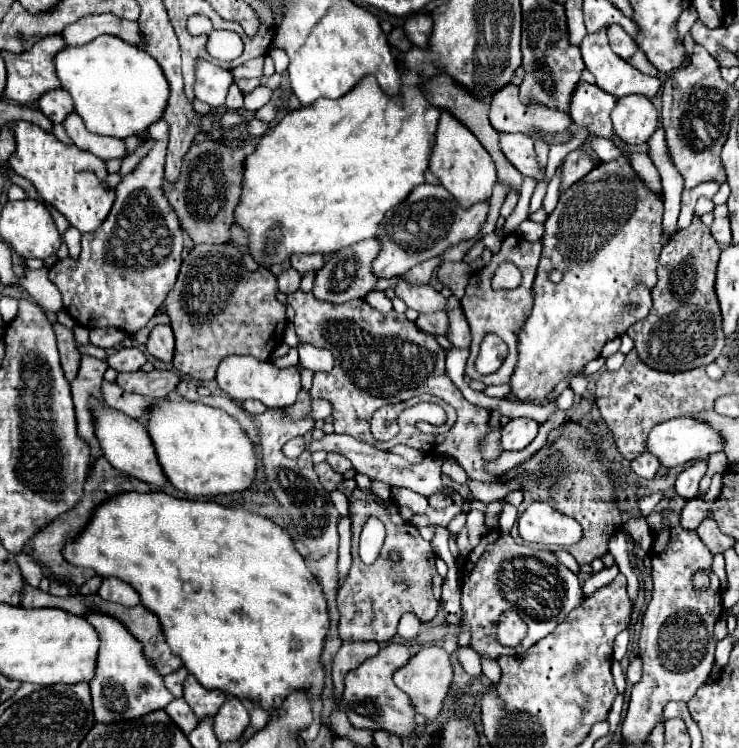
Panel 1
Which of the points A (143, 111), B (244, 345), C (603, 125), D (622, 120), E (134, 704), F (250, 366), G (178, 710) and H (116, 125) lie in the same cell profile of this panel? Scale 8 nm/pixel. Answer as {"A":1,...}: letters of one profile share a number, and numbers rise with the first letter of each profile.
{"A":1,"B":2,"C":3,"D":4,"E":5,"F":6,"G":7,"H":1}

